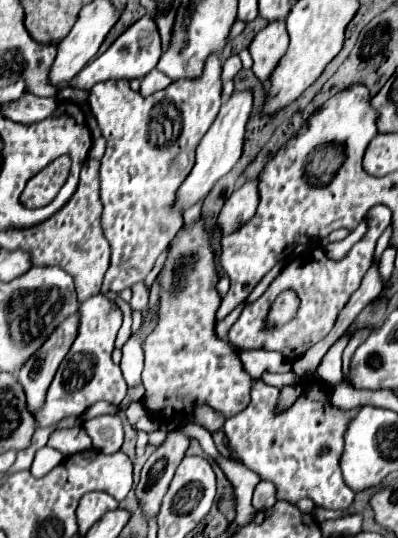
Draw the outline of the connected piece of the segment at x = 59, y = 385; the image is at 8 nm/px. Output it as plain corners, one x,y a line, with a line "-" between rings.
96,294
80,304
78,314
78,336
52,380
44,408
36,414
38,426
54,426
68,416
82,416
92,404
100,400
118,406
126,396
126,382
122,378
120,366
112,362
114,340
122,326
122,310
104,294

